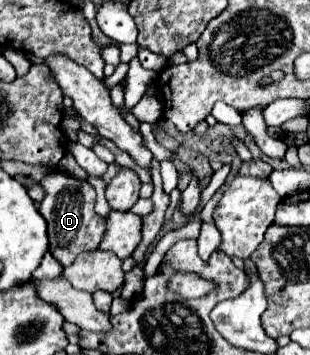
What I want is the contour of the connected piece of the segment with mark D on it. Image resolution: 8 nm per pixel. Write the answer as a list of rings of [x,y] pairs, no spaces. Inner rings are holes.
[[[53,172],[41,180],[41,186],[45,188],[45,198],[39,204],[39,212],[47,220],[49,252],[55,256],[55,260],[59,260],[59,264],[63,268],[67,268],[73,264],[73,260],[81,252],[99,248],[99,244],[103,240],[103,232],[107,230],[105,220],[101,216],[97,216],[93,210],[95,190],[89,182],[75,180],[63,172]]]

